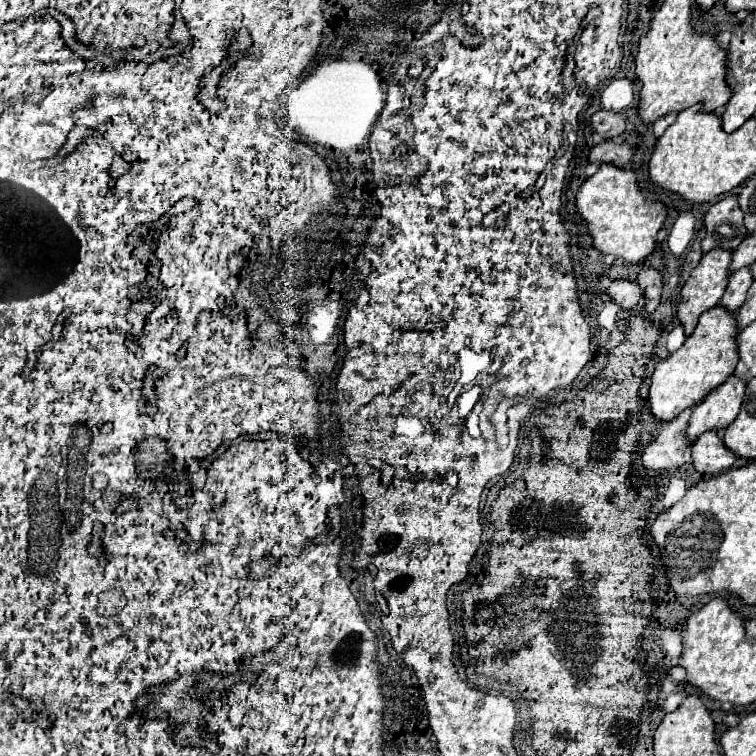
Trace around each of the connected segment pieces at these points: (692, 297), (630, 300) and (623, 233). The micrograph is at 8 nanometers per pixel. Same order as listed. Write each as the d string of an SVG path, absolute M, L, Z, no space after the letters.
M711 249L709 253L703 255L703 259L699 261L699 265L695 267L695 271L691 271L689 279L685 281L683 289L681 289L681 299L679 299L679 307L677 307L677 317L679 321L683 323L685 327L685 333L691 335L697 321L699 321L699 315L715 305L719 305L721 297L723 297L723 289L727 289L727 281L731 277L731 271L729 271L729 265L731 265L731 257L733 257L733 251L727 251L727 249Z
M615 279L607 293L611 295L613 301L617 301L623 309L633 309L639 299L641 299L641 289L637 281L629 281L629 279Z
M601 165L601 169L591 175L577 193L577 213L589 223L589 233L593 235L593 245L603 251L617 257L623 257L627 263L639 263L643 261L653 249L657 241L657 233L667 221L667 207L659 199L647 199L645 193L639 189L637 175L631 169L621 169L617 165Z

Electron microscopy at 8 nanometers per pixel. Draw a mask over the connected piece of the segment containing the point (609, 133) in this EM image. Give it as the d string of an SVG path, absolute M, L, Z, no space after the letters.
M597 111L591 117L593 131L603 139L613 139L625 131L625 115L623 111Z

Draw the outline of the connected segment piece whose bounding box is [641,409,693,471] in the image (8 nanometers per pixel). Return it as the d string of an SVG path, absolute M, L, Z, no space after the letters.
M685 409L675 421L667 421L657 439L642 453L643 465L653 471L675 469L691 461L691 447L687 445L687 421L693 409Z

